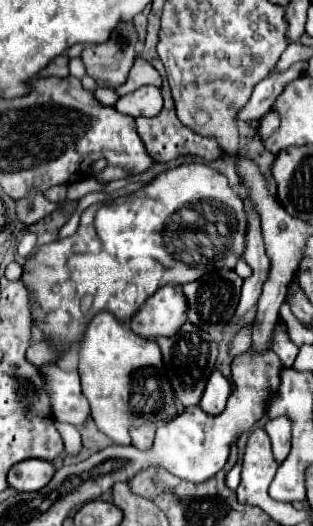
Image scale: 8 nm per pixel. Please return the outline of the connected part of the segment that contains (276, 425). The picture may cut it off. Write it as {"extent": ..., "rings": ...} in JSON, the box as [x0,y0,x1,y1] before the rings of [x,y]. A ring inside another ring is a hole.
{"extent":[263,416,291,464],"rings":[[[277,416],[277,418],[269,418],[267,424],[263,426],[263,430],[269,434],[271,442],[273,442],[273,456],[275,460],[281,464],[291,448],[291,420]]]}

